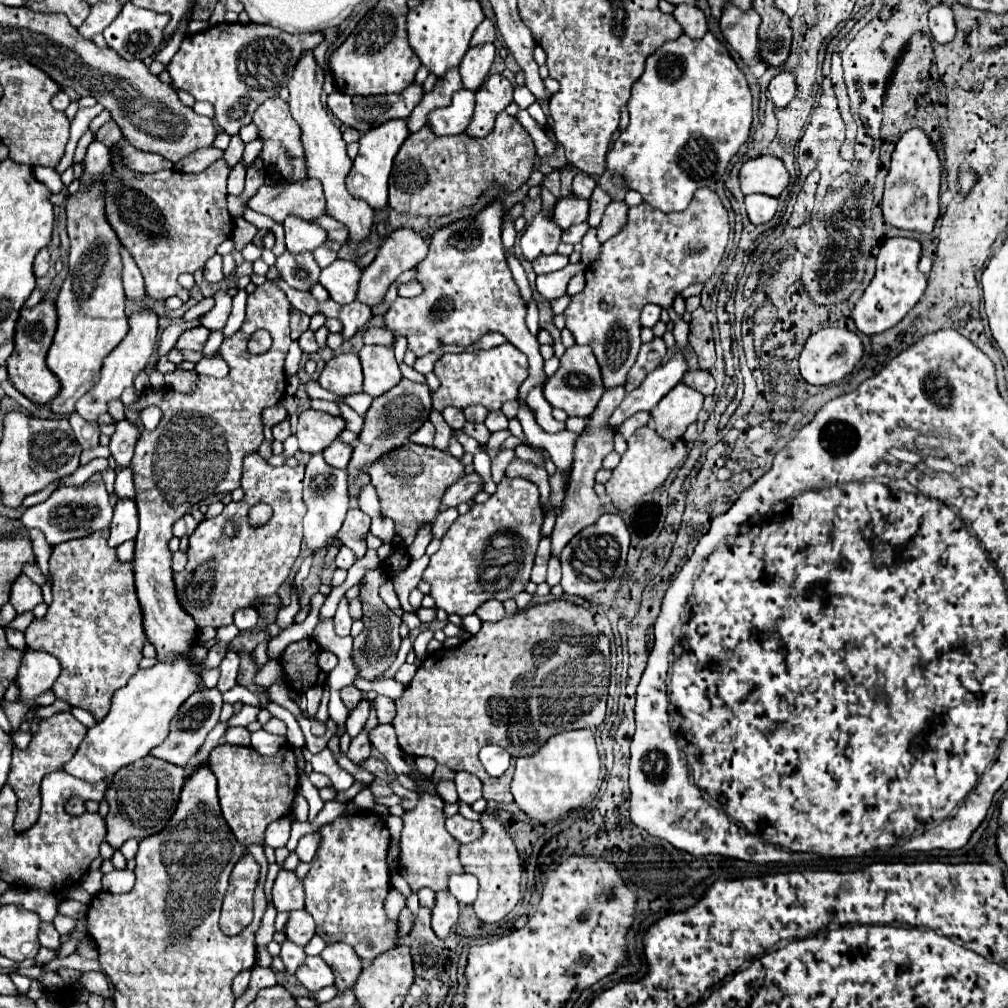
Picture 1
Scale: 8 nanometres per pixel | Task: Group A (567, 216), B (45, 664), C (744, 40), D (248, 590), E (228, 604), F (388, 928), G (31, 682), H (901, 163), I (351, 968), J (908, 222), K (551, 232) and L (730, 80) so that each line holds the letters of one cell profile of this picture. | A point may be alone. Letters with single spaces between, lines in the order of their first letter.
A
B G
C
D E
F
H J
I
K
L

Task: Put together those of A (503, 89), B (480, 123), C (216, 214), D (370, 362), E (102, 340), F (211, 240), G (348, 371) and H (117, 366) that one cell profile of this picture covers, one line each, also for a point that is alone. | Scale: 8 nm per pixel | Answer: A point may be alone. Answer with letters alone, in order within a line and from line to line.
A B
C F
D
E
G
H

